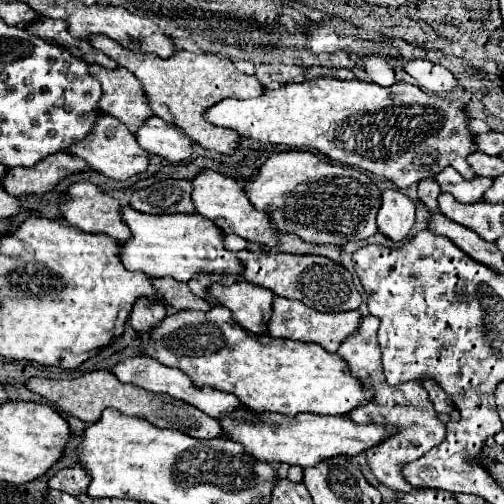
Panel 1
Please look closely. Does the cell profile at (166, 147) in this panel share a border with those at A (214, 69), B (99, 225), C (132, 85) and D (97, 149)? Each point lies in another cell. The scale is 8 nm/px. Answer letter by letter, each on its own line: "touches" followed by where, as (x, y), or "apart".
A: touches (176, 126)
B: apart
C: touches (143, 124)
D: touches (141, 146)

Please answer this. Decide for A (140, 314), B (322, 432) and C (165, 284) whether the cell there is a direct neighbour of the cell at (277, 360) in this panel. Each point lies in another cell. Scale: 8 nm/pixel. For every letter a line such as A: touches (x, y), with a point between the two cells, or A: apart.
A: touches (155, 327)
B: touches (299, 413)
C: touches (191, 309)

